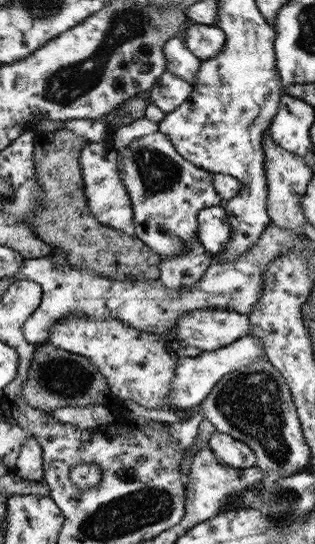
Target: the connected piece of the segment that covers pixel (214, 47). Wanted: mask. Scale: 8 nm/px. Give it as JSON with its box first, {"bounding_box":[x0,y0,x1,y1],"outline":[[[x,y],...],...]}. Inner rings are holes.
{"bounding_box":[181,23,226,61],"outline":[[[188,23],[181,35],[188,50],[202,61],[214,58],[226,40],[225,32],[218,26]]]}

